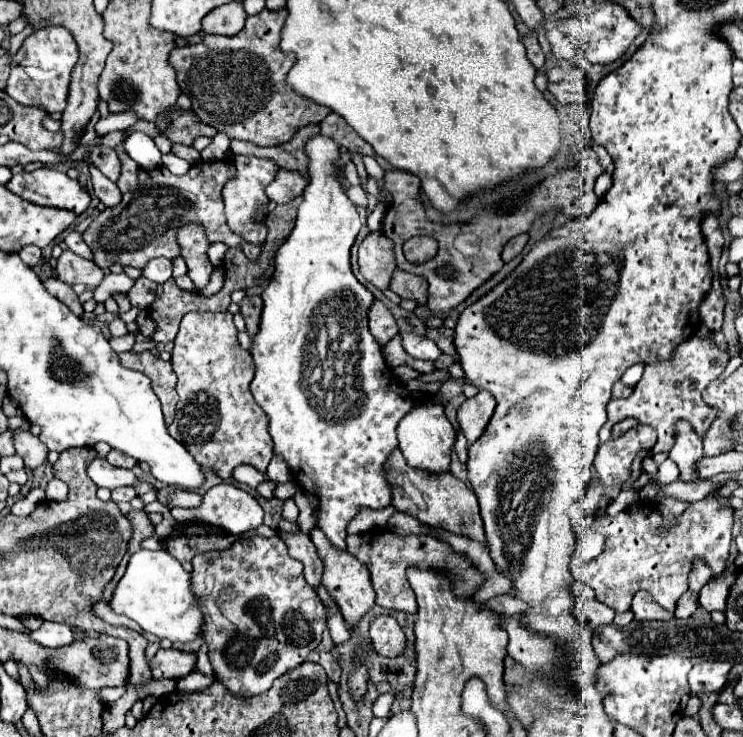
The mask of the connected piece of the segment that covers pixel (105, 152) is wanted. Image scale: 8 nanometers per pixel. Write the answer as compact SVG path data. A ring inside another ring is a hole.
M97 145L91 153L89 153L89 161L91 165L95 165L107 179L111 179L113 183L119 179L119 173L121 173L121 161L115 153L115 149L109 149L109 147L103 147L103 145Z

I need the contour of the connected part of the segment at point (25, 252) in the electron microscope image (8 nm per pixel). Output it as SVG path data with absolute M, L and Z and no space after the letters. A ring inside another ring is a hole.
M27 245L19 251L19 257L29 265L29 267L35 267L39 261L41 261L41 249L35 247L35 245Z

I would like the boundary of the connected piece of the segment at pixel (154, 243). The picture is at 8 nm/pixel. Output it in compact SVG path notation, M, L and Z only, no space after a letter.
M221 159L221 161L201 161L197 165L193 165L185 175L177 177L173 175L167 167L157 167L153 171L139 171L139 187L135 191L129 191L123 195L123 201L111 209L101 211L93 223L85 229L83 239L89 245L89 249L93 251L93 263L99 267L111 267L113 263L119 265L131 265L137 269L143 269L151 259L155 257L177 257L179 255L179 245L175 241L175 231L179 225L183 223L201 223L207 231L207 239L209 243L215 241L223 241L229 247L243 247L243 253L249 257L249 261L257 261L257 257L261 257L262 244L252 244L245 241L237 233L233 233L225 221L225 203L221 197L221 189L225 185L225 181L229 181L229 177L233 177L233 173L237 173L237 169L233 169L231 159Z

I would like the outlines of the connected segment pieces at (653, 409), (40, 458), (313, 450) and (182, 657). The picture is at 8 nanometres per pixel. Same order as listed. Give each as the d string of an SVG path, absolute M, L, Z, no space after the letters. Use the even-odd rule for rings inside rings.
M701 339L681 341L681 345L677 345L677 349L673 349L669 359L647 365L647 381L639 381L627 399L611 399L609 401L607 421L599 431L601 443L609 441L611 427L615 423L623 421L625 417L633 417L639 423L651 425L657 431L657 443L653 445L653 453L659 453L659 451L667 453L673 447L673 423L677 419L687 419L697 429L697 433L703 437L705 431L709 429L707 425L711 425L715 413L711 407L707 407L703 403L701 393L713 379L717 379L713 375L721 373L725 369L725 365L727 365L725 353L721 353L719 349L713 349L705 341L701 341Z
M29 431L15 433L15 449L17 449L17 455L21 455L21 459L25 461L25 467L29 469L37 469L39 465L47 463L49 449L45 449L39 437L35 437Z
M317 135L317 137L313 137L313 139L311 139L311 141L309 141L309 143L307 143L307 147L305 147L305 151L307 151L307 155L309 155L309 159L311 159L311 163L309 163L309 175L311 175L311 181L309 181L309 185L307 185L307 189L305 189L305 191L303 191L303 203L301 203L301 205L299 205L299 213L297 213L297 223L295 223L295 229L293 229L293 233L291 233L291 235L289 235L289 239L287 239L287 241L285 241L285 243L283 243L283 245L281 245L281 247L279 247L279 249L277 249L277 255L275 255L275 273L273 273L273 281L271 281L271 283L269 283L269 287L267 287L267 289L265 289L265 291L263 291L263 295L261 295L261 297L263 297L263 315L261 315L261 325L259 325L259 333L257 333L257 335L255 335L255 337L253 337L253 347L251 347L251 357L253 357L253 361L255 361L255 379L253 379L253 381L251 381L251 393L253 393L253 397L255 397L255 401L257 401L257 403L259 403L259 405L261 405L261 407L263 407L263 411L265 411L265 415L267 415L267 417L269 417L269 433L271 433L271 437L273 437L273 443L275 443L275 453L279 453L279 455L283 455L283 459L285 459L285 461L287 461L287 465L289 465L289 467L291 467L291 473L293 473L293 475L295 475L295 477L293 477L293 479L295 479L295 483L297 483L297 485L301 485L301 487L303 487L303 491L307 491L307 493L311 493L311 495L319 495L319 501L321 501L321 503L319 503L319 519L317 519L317 525L319 525L319 527L321 527L321 529L323 529L323 533L325 533L325 535L327 535L327 539L329 539L329 541L331 541L331 543L333 543L333 545L337 545L337 548L338 548L338 549L343 549L343 550L346 550L346 549L347 549L347 545L346 545L346 543L345 543L345 542L346 542L346 541L345 541L345 539L346 539L346 537L347 537L347 523L349 523L349 521L351 521L351 517L355 517L355 513L357 513L357 511L359 511L359 509L361 509L361 507L371 507L371 509L379 509L379 507L387 507L387 505L389 505L389 485L387 485L387 479L385 479L385 473L381 473L381 467L383 467L383 463L385 463L385 459L387 459L387 457L389 457L389 453L391 453L391 451L393 451L393 449L395 449L395 447L397 447L397 437L395 437L395 429L397 429L397 423L399 423L399 419L401 419L401 417L403 417L403 415L405 415L405 413L407 413L407 411L409 411L409 409L413 409L413 405L415 405L415 403L421 403L421 401L439 401L439 397L433 397L433 395L431 395L431 399L429 399L429 397L427 397L427 395L423 395L423 393L417 393L417 391L407 391L407 389L403 389L403 387L401 387L401 385L397 385L397 381L395 381L395 377L393 377L393 373L391 373L391 371L389 371L389 367L387 367L387 363L385 363L385 359L383 359L383 353L381 353L381 347L379 347L379 343L377 343L377 339L375 339L375 337L373 337L373 335L371 335L371 333L369 333L369 327L367 327L367 309L369 309L369 305L371 305L371 303L373 303L373 299L375 299L375 297L373 297L373 295L371 295L371 293L369 293L369 291L367 291L367 289L365 289L365 287L363 287L363 285L361 285L361 283L359 283L359 281L357 281L357 279L355 279L355 275L353 275L353 273L351 273L351 263L349 263L349 249L351 249L351 245L353 245L353 243L355 243L355 237L357 237L357 235L359 235L359 229L361 229L361 219L359 219L359 213L357 213L357 209L355 209L355 205L353 205L353 203L351 203L351 201L349 201L349 199L347 199L347 195L345 195L345 193L343 193L343 189L341 189L341 183L339 183L339 181L337 181L337 179L335 179L335 177L333 177L333 173L337 173L337 169L335 169L335 165L333 165L333 161L337 161L337 159L339 159L339 145L337 145L337 143L335 143L335 141L331 141L331 139L329 139L329 137L323 137L323 135ZM337 325L341 325L341 329L343 329L343 331L341 331L341 333L345 333L345 331L349 331L349 333L351 333L351 335L355 335L355 337L357 337L357 341L351 341L351 343L339 343L339 345L341 345L341 347L339 347L339 351L337 351L337 353L327 353L327 347L325 347L325 349L323 349L323 345L321 345L321 343L323 343L323 341L327 341L327 345L329 345L329 337L327 337L327 331L329 331L329 327L337 327Z
M159 649L151 659L149 667L155 679L183 679L193 673L197 665L197 653Z

